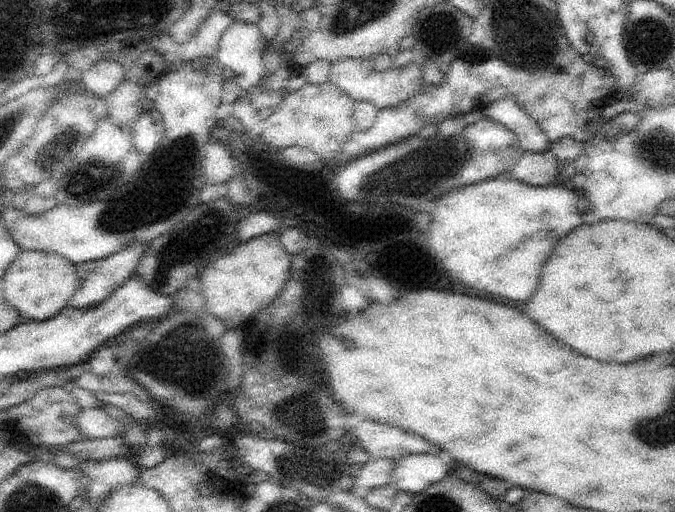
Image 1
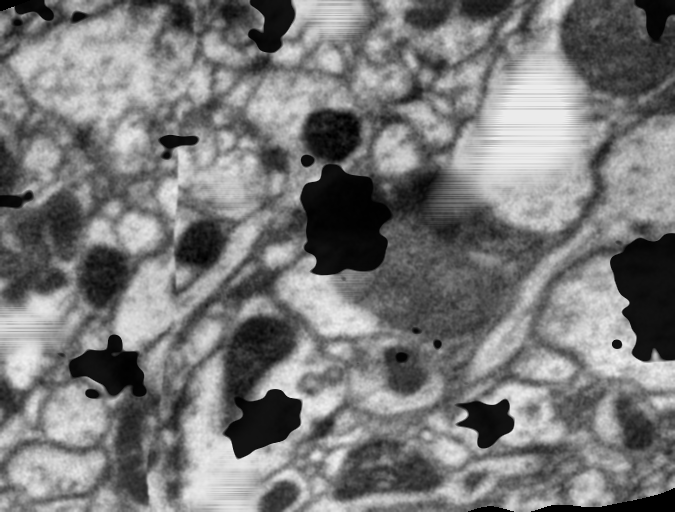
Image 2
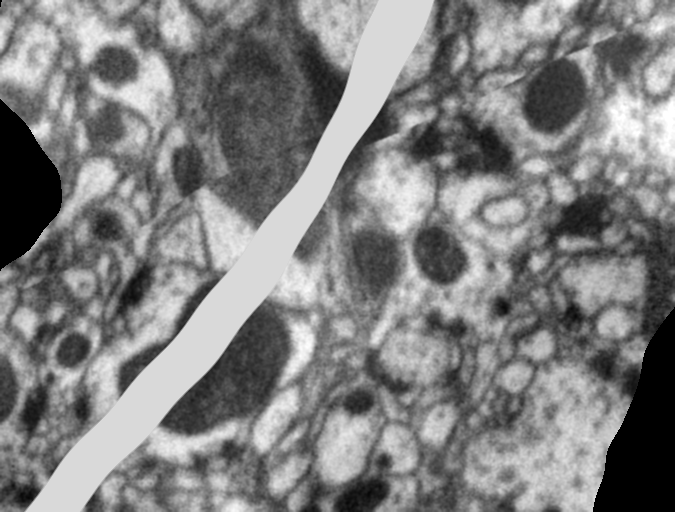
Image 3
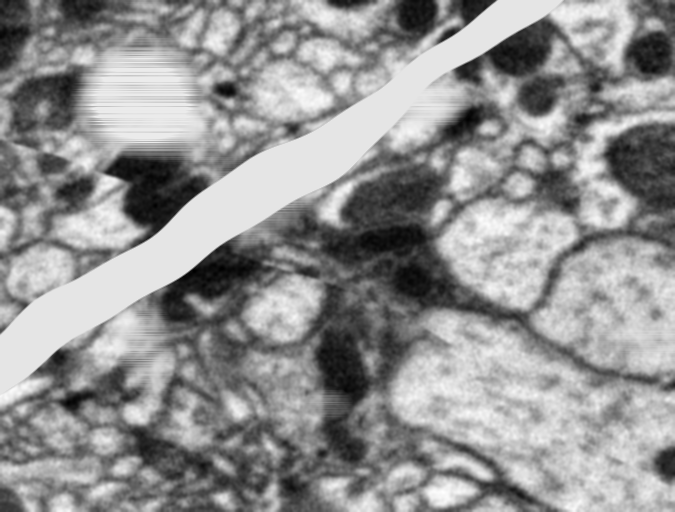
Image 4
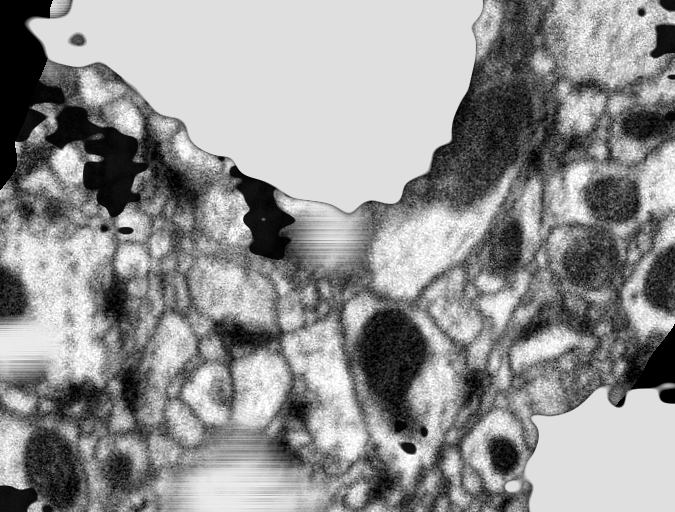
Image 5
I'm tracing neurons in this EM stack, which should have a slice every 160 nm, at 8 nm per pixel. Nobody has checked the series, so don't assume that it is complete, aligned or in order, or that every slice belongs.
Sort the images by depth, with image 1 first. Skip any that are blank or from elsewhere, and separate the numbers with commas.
1, 4, 2, 3, 5

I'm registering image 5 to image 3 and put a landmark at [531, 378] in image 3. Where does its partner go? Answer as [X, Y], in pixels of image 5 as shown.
[113, 259]

